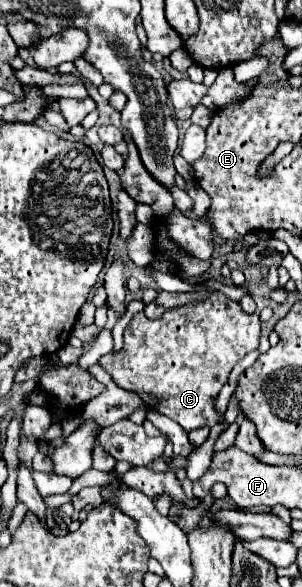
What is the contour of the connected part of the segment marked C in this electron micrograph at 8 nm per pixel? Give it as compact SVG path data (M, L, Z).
M213 294L201 304L185 304L179 308L167 310L161 318L149 320L143 312L135 314L125 330L125 344L119 352L111 352L99 358L99 364L109 372L113 382L125 390L137 392L143 402L157 410L159 414L169 416L187 432L201 426L215 426L221 420L221 412L215 410L215 400L223 384L231 374L231 368L251 350L259 348L261 338L261 320L259 314L247 314L239 304L225 294Z

